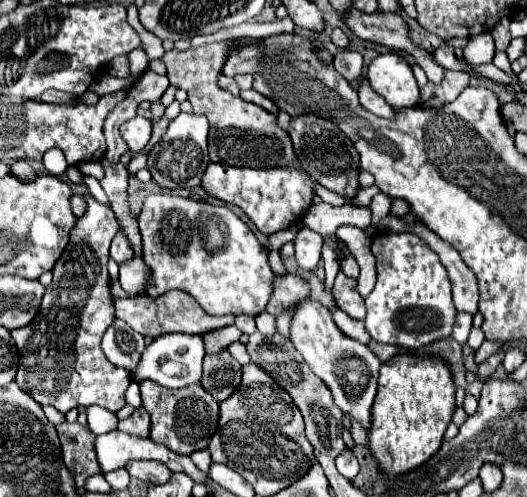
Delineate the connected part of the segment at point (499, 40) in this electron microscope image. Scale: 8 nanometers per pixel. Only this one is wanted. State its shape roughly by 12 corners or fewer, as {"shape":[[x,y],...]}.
{"shape":[[502,17],[491,31],[495,48],[505,51],[511,41],[510,17]]}

